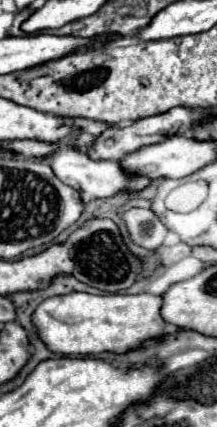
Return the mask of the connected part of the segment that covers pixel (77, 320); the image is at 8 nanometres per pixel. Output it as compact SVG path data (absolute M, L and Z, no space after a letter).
M68 293L62 297L46 299L34 311L34 323L40 339L54 353L62 355L98 355L102 351L128 353L140 349L144 341L162 339L166 335L166 321L158 307L162 307L160 295L90 295Z

